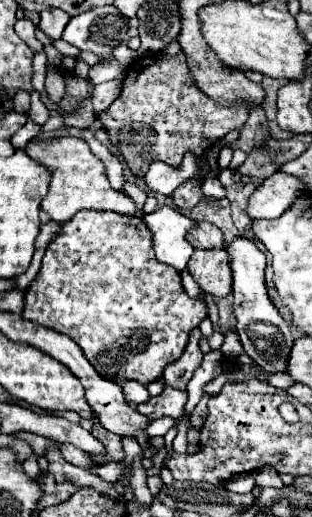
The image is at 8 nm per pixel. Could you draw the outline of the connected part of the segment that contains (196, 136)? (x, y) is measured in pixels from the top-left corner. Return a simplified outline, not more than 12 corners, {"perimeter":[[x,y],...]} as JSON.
{"perimeter":[[186,55],[138,57],[98,115],[128,167],[178,167],[248,107],[196,87]]}

